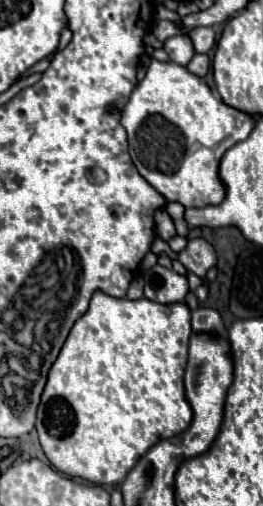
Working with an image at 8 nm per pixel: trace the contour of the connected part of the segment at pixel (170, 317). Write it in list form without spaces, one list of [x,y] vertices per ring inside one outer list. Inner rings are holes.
[[[96,290],[86,314],[76,320],[50,368],[36,412],[36,432],[48,460],[72,478],[94,484],[122,484],[132,466],[156,442],[184,432],[192,422],[192,408],[186,402],[182,382],[190,334],[186,302],[158,304],[148,298],[114,298]]]

